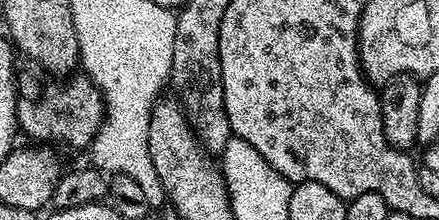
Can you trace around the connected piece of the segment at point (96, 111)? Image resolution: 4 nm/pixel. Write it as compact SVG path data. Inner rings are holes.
M71 75L55 83L52 89L43 89L39 98L20 100L17 105L17 125L31 136L35 143L68 145L71 149L86 150L97 131L103 126L105 106L99 89L86 75Z

